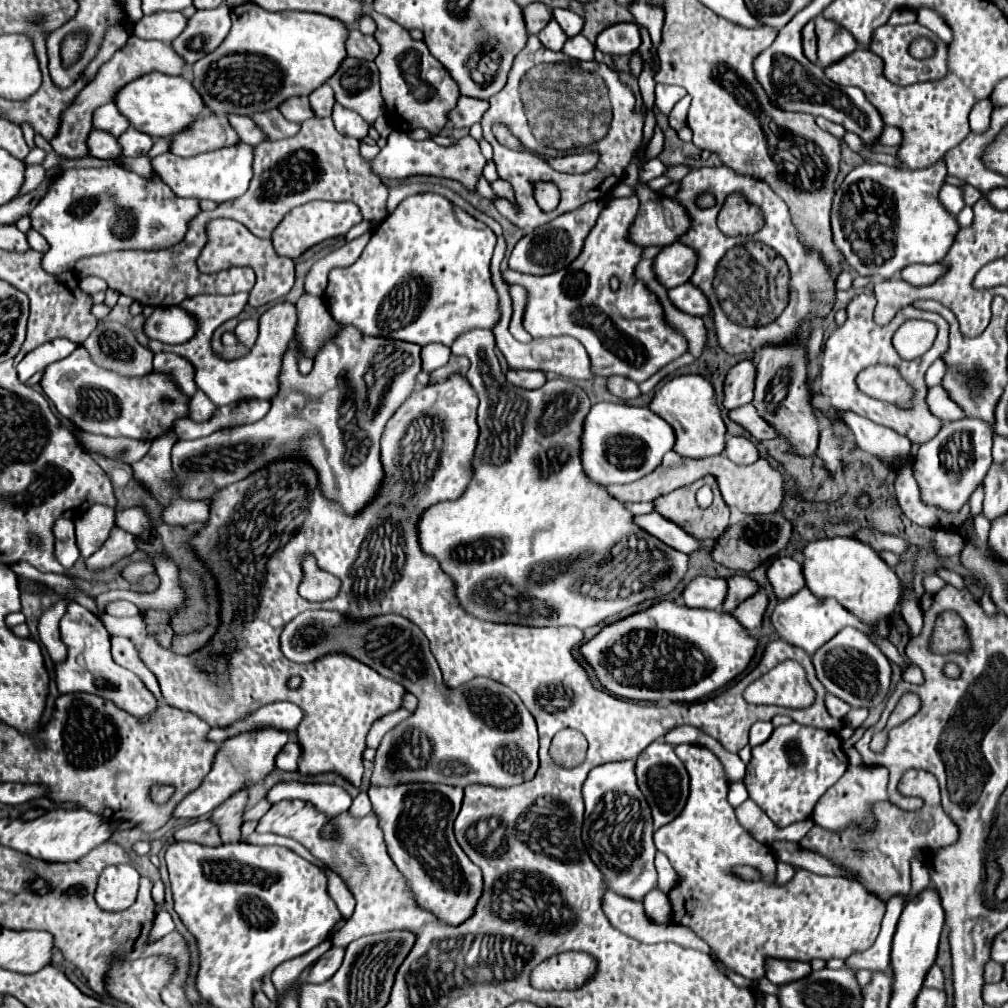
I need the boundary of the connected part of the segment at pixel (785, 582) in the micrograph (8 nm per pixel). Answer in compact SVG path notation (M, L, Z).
M778 557L772 561L772 565L766 571L774 593L778 599L792 597L802 587L806 587L806 579L802 573L802 565L794 561L792 557Z

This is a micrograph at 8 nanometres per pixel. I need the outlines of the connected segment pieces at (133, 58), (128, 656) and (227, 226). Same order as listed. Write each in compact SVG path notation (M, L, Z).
M132 35L126 43L126 47L122 47L120 51L114 53L114 57L102 65L102 69L98 71L96 79L92 83L88 83L82 93L78 95L78 99L72 103L72 107L68 107L62 115L62 125L60 125L60 131L58 135L50 141L54 153L66 157L66 159L82 159L82 157L90 157L88 153L88 145L86 145L86 139L92 131L92 113L104 105L104 103L110 103L114 101L116 93L128 85L130 81L142 77L142 75L148 75L152 71L158 71L158 73L166 73L166 75L182 75L184 73L184 67L186 67L186 61L172 49L172 45L168 43L154 43L154 41L144 41L144 39L138 39L136 35Z
M112 637L112 657L114 657L114 661L118 665L134 671L146 683L146 687L154 693L154 697L158 701L162 701L162 693L160 693L160 687L158 687L158 679L146 667L146 663L140 659L140 653L138 653L134 641L130 641L126 637Z
M218 219L210 221L208 225L208 245L198 257L198 269L204 273L216 273L226 267L236 265L248 265L256 273L256 285L249 293L248 304L252 307L260 307L266 303L272 303L276 299L282 299L294 285L294 261L280 257L270 239L260 239L252 235L244 225L230 219Z

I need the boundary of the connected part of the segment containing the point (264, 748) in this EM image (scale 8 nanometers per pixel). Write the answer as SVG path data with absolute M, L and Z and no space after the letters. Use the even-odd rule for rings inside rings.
M264 727L264 729L246 731L246 733L240 733L240 735L226 739L220 745L220 751L216 755L212 771L204 777L204 781L198 789L190 791L190 795L186 795L174 807L172 817L174 819L198 819L198 817L210 813L214 807L218 807L218 803L224 803L238 789L264 779L274 769L274 759L278 755L278 751L290 741L290 737L292 737L292 733L288 733L288 731Z

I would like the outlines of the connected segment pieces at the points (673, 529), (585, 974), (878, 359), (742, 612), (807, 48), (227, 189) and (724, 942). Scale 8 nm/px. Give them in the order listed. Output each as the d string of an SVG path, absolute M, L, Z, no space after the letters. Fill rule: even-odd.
M654 511L654 513L648 513L648 515L636 517L636 523L638 523L644 531L648 531L650 535L658 537L658 539L664 541L666 545L670 545L670 547L674 547L674 549L678 549L678 551L682 551L682 553L694 553L694 551L698 551L698 549L702 547L702 543L700 543L696 537L692 537L692 535L686 533L680 525L672 523L670 519L662 517L662 515L656 513L656 511Z
M576 951L576 953L562 953L542 961L530 975L532 987L538 989L578 989L582 987L594 973L598 961L594 955Z
M872 293L856 295L850 301L850 305L846 307L848 309L846 323L842 327L838 327L836 333L833 333L824 345L820 371L820 391L824 397L830 399L830 411L832 411L832 417L836 421L842 421L842 413L852 411L852 413L856 413L860 417L866 417L866 419L870 419L870 421L874 421L878 425L894 429L900 435L906 435L912 443L922 445L924 441L932 439L942 427L942 419L932 415L932 411L928 409L928 403L926 403L928 385L924 381L924 373L948 349L948 323L942 317L938 317L936 313L920 311L920 309L910 305L910 307L898 311L896 317L888 325L882 327L882 325L874 323L874 307L876 307L876 299L874 299ZM908 319L926 319L926 321L936 323L936 327L938 327L938 337L936 337L932 349L924 357L920 357L916 361L904 361L902 357L898 357L898 353L896 353L896 349L892 345L892 335ZM834 349L836 349L836 355L834 355ZM880 363L898 367L902 371L902 375L906 375L906 379L910 379L910 383L914 383L914 387L918 387L918 411L910 411L910 415L906 415L906 411L898 411L896 407L890 407L888 403L882 403L878 399L872 399L872 397L864 395L858 389L858 385L856 385L858 373L862 369L870 367L870 365L880 365Z
M760 591L760 595L754 595L754 599L746 599L746 603L740 603L732 611L732 615L748 631L754 631L754 629L760 629L760 625L764 621L764 615L766 615L766 609L768 609L768 595L764 591Z
M808 21L802 29L802 47L804 47L804 55L816 63L816 33L814 33L814 23Z
M236 143L234 147L202 153L196 157L178 157L172 153L164 153L152 159L154 171L160 173L162 181L178 195L178 197L196 197L196 199L210 199L216 203L224 203L236 197L242 197L248 191L252 179L252 147L246 143Z
M680 743L674 753L684 763L690 777L690 795L682 813L670 821L666 827L654 831L653 840L657 850L662 850L678 875L678 883L670 889L668 899L672 907L672 921L686 925L698 937L702 937L716 957L726 963L728 969L758 981L764 977L764 963L768 959L848 959L854 953L870 949L880 933L880 923L884 917L884 903L868 893L860 883L842 877L822 877L806 869L796 869L794 879L784 885L776 883L776 861L772 857L770 845L758 843L736 819L734 809L727 800L728 779L718 757L706 747ZM738 865L750 865L760 871L758 881L744 881L734 873Z

